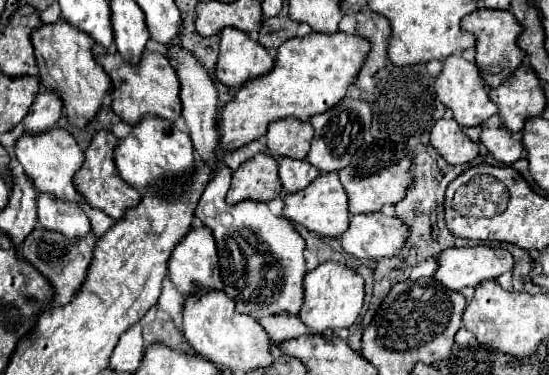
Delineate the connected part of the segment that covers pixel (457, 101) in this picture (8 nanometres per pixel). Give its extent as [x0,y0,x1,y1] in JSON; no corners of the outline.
[435,55,497,127]

